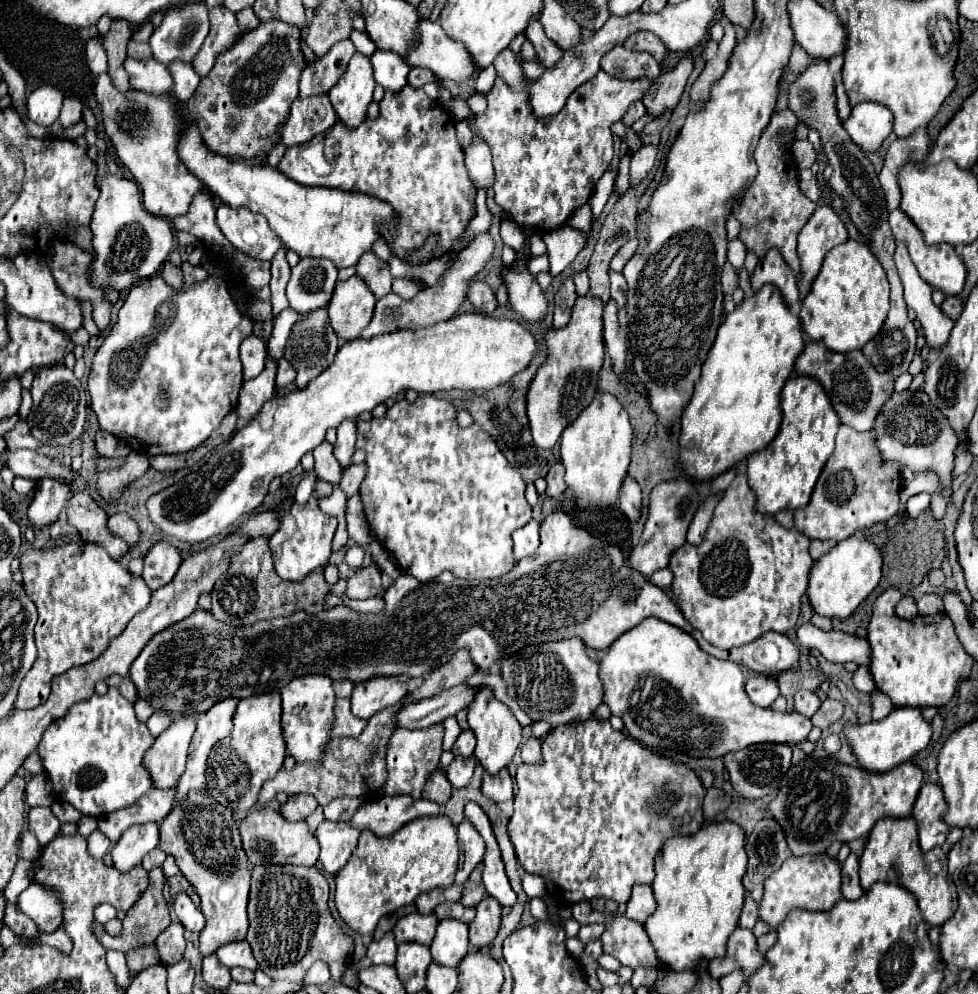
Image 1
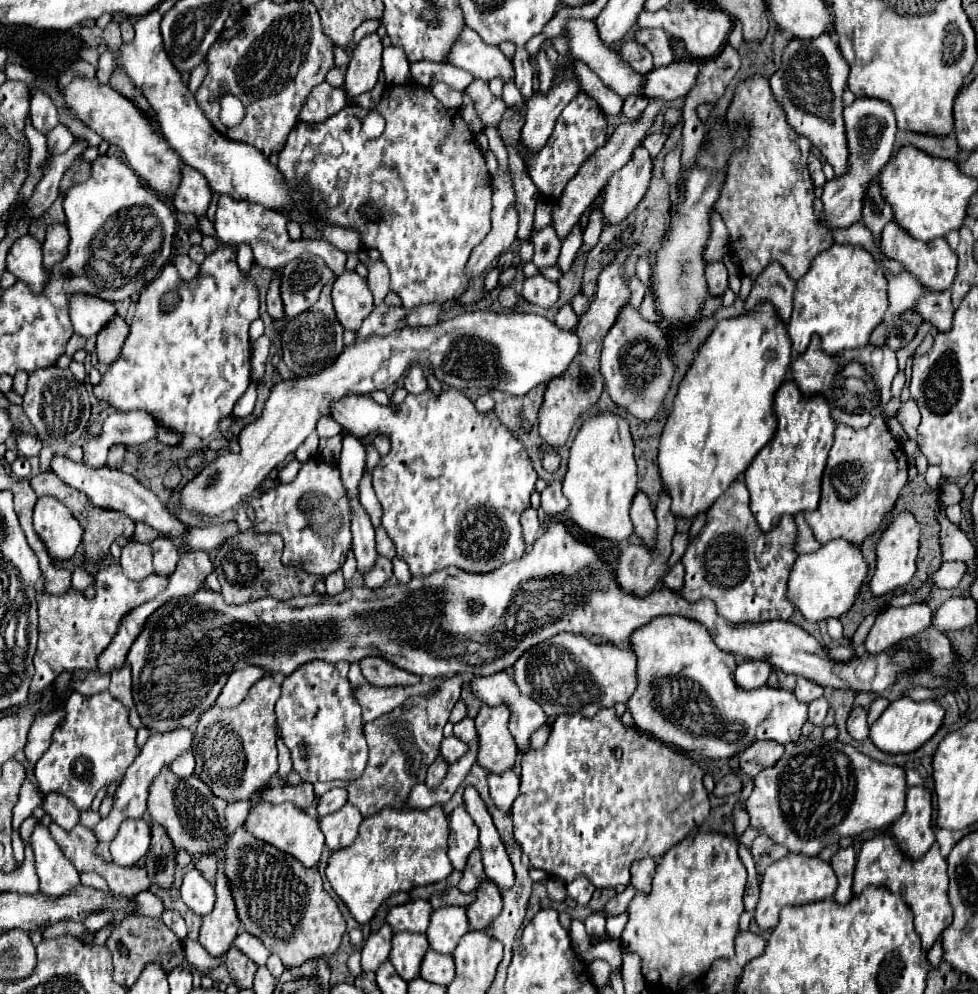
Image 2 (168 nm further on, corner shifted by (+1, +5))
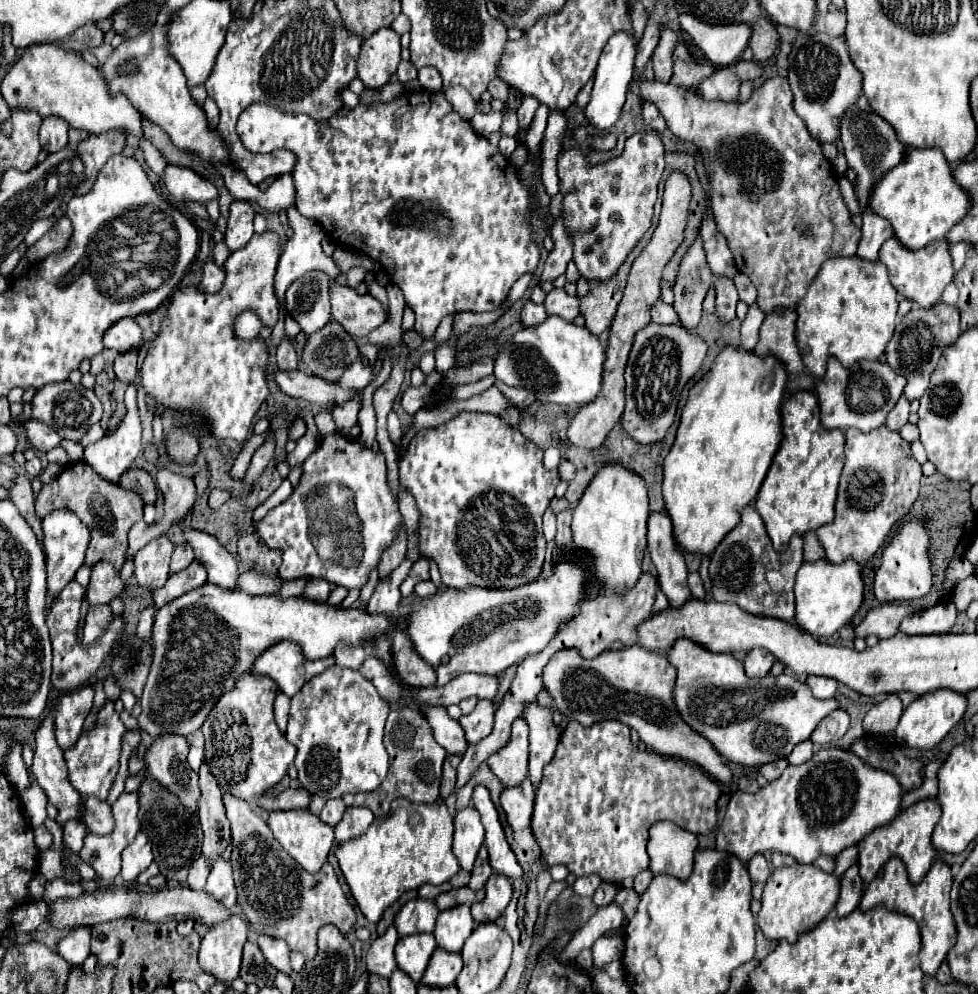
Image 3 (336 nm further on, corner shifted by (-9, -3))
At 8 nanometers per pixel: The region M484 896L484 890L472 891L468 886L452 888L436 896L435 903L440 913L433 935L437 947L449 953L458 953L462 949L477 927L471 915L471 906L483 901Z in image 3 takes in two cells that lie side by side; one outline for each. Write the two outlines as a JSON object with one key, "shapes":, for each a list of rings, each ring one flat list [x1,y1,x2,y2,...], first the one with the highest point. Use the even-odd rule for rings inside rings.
{"shapes":[[[465,886,458,889,449,890,436,896,436,906,439,911,451,909,452,907,458,907,463,905,471,905,483,901,485,891,472,891,470,887]],[[471,905,440,911,433,931,437,947,449,953,458,953,475,927,477,924,471,915]]]}

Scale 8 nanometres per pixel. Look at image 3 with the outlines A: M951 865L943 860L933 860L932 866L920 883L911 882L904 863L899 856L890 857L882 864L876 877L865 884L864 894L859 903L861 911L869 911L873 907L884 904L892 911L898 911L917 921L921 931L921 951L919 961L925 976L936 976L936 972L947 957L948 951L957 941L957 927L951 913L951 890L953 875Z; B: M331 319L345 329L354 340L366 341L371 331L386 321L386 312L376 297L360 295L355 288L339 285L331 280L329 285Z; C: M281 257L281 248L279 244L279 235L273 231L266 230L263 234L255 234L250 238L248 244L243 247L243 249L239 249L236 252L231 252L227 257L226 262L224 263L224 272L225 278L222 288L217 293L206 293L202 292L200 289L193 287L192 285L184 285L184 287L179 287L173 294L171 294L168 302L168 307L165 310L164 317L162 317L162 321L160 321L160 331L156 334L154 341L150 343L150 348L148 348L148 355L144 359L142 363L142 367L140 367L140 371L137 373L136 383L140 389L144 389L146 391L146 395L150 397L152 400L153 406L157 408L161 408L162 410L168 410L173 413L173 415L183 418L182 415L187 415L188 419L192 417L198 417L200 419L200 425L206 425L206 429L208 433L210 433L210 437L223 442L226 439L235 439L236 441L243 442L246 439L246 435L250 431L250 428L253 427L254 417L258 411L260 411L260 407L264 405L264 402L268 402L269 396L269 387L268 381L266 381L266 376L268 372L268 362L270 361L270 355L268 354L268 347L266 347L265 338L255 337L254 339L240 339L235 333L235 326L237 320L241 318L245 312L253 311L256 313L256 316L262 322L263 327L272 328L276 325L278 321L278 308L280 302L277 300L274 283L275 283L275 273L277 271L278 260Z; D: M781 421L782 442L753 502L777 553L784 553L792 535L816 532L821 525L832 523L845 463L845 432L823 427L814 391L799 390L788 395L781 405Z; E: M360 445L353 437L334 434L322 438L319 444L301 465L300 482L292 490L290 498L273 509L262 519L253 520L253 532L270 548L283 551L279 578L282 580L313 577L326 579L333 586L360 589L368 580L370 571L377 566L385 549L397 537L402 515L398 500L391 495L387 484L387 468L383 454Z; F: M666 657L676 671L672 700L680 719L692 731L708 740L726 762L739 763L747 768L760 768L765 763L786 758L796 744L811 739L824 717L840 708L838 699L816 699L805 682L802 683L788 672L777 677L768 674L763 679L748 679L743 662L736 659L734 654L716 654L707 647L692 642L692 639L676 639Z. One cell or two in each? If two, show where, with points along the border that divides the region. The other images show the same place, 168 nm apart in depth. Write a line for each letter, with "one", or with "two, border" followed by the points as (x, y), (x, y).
A: one
B: one
C: one
D: one
E: one
F: one

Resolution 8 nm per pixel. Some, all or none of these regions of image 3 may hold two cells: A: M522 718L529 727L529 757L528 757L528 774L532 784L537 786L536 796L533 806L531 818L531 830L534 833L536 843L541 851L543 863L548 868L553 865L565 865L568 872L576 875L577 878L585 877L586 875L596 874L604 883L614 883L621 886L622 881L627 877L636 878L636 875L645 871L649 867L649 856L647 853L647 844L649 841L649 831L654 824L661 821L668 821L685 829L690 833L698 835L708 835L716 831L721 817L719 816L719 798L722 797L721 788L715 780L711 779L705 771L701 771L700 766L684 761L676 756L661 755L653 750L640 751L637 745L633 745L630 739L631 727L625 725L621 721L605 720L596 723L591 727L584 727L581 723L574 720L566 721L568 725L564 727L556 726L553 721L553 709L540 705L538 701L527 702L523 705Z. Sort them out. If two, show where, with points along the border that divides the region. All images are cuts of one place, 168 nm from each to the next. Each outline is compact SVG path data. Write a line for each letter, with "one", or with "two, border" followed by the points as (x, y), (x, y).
A: two, border (562, 729), (553, 756), (542, 770), (542, 776), (537, 786)

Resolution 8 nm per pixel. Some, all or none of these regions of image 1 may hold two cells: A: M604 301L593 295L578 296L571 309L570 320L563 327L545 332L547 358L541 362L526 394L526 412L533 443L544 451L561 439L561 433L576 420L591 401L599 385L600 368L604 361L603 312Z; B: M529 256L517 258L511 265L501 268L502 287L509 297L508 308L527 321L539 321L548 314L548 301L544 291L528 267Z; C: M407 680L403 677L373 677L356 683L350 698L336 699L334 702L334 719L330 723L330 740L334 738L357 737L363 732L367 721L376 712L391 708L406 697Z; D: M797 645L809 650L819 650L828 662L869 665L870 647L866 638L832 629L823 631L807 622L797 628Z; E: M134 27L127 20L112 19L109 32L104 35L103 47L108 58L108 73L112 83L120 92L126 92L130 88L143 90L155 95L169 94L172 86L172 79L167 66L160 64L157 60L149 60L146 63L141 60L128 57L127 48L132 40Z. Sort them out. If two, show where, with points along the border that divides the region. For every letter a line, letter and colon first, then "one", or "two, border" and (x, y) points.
A: one
B: one
C: two, border (350, 698), (350, 711), (355, 716), (367, 720)
D: one
E: two, border (127, 56), (123, 60), (122, 65), (127, 74), (130, 87)

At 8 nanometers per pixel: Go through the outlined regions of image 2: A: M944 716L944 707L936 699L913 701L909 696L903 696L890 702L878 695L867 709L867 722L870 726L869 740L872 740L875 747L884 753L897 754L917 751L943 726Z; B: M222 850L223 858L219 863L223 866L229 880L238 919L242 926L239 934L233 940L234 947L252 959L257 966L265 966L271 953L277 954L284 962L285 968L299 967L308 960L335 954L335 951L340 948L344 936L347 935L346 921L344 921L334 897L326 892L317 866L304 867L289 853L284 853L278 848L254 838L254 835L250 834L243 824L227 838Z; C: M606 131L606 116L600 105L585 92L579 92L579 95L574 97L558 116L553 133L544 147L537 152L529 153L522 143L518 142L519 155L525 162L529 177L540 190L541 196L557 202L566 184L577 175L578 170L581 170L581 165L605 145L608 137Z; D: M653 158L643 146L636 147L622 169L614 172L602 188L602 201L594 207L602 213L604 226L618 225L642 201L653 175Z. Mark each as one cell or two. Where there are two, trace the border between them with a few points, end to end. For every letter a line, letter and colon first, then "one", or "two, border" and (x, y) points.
A: two, border (891, 702), (881, 714), (871, 726)
B: two, border (242, 929), (256, 936), (271, 952)
C: one
D: one

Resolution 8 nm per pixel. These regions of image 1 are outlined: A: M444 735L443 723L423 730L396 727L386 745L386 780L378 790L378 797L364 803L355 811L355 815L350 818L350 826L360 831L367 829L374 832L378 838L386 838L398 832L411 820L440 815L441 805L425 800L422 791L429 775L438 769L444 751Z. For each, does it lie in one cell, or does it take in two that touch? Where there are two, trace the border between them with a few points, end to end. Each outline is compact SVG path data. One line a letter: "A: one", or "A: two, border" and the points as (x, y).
A: two, border (421, 796), (419, 799), (413, 799), (409, 795), (404, 794), (378, 797)

